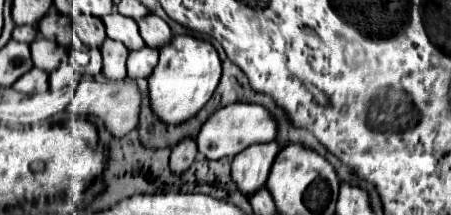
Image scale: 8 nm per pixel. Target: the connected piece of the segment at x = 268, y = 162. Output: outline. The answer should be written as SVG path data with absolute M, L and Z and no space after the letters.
M269 141L253 143L251 147L235 155L231 163L231 175L245 195L251 195L265 185L277 153L279 153L277 141Z

